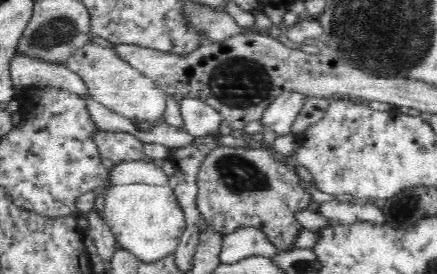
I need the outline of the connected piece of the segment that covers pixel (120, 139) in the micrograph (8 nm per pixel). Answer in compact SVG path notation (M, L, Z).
M97 131L95 139L99 153L113 162L145 158L141 149L142 142L135 135L127 132L113 134Z

